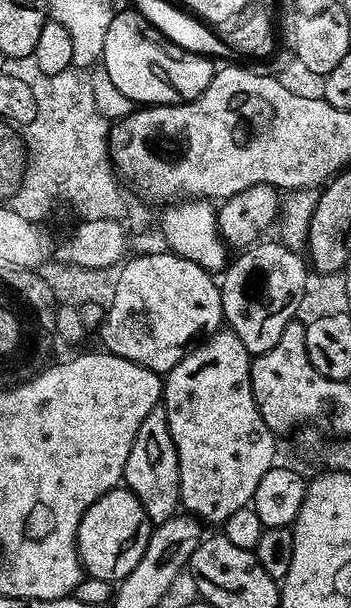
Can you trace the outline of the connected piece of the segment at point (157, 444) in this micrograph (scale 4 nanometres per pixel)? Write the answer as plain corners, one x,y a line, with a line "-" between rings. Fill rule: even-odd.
165,406
154,407
152,413
144,417
140,429
136,429
136,441
132,441
132,453
128,453
128,461
124,465
122,478
124,485
140,501
140,505
144,505
144,513
149,517
151,524
166,522
179,510
178,454
176,445
172,441
172,433
168,429

